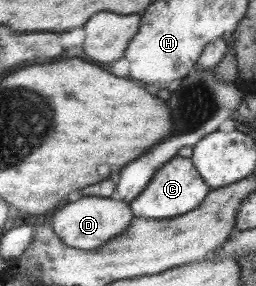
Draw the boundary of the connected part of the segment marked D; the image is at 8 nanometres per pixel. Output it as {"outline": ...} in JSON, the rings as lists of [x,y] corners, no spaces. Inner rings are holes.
{"outline":[[[95,196],[80,198],[77,202],[69,202],[69,204],[61,204],[50,214],[49,220],[51,220],[54,233],[67,246],[79,250],[93,250],[105,245],[107,241],[121,234],[134,218],[130,206],[123,204],[123,201],[117,202],[117,199],[111,197]]]}

